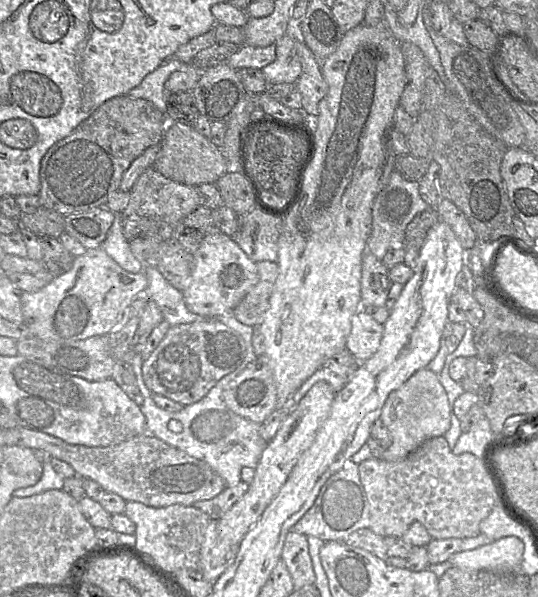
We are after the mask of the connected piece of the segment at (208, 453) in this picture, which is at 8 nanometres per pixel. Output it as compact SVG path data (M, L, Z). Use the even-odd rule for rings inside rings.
M227 313L227 314L223 314L213 318L220 320L225 325L234 329L236 332L240 334L240 336L243 338L245 343L245 356L242 362L239 364L239 366L234 371L232 371L231 373L221 378L210 389L210 391L207 393L206 396L204 396L201 400L199 400L196 403L184 406L181 411L171 412L171 411L164 410L156 405L156 403L154 402L152 398L153 393L149 390L149 388L146 386L143 380L143 376L142 376L143 355L141 353L138 353L131 349L126 354L126 359L119 360L119 361L128 362L133 366L136 380L137 380L137 385L144 398L142 406L140 406L140 408L146 419L147 433L155 436L156 438L159 438L160 440L164 441L165 443L173 447L176 447L186 452L188 455L192 457L205 461L214 471L216 471L224 479L227 487L233 487L241 482L241 470L244 467L256 469L258 462L260 460L260 456L268 443L260 435L261 424L255 423L249 419L246 419L240 415L237 415L236 413L234 413L232 410L230 410L227 407L223 399L223 391L228 385L228 383L233 378L235 378L245 368L247 364L254 361L258 356L254 352L253 345L252 345L252 335L254 331L254 326L241 323L238 319L236 319L233 313ZM170 420L177 420L182 424L182 431L180 433L175 433L168 428L168 424Z

